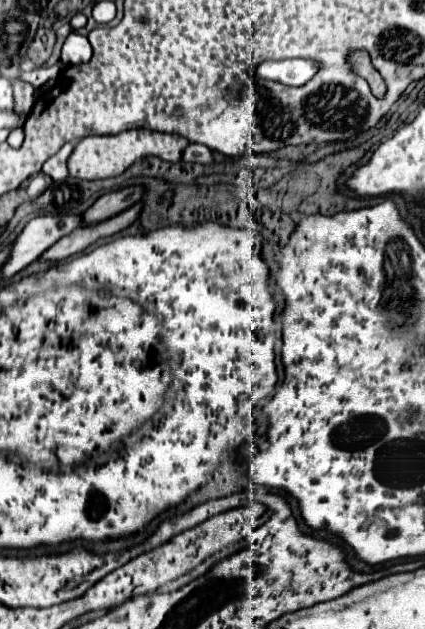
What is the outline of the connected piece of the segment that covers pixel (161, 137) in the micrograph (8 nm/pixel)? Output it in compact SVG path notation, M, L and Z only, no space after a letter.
M133 128L115 136L87 136L79 140L75 150L71 152L67 160L67 168L73 178L81 178L81 180L111 178L111 176L123 174L137 158L143 158L143 156L159 156L161 160L167 160L167 162L179 162L187 144L189 140L179 134L153 132L147 128Z

